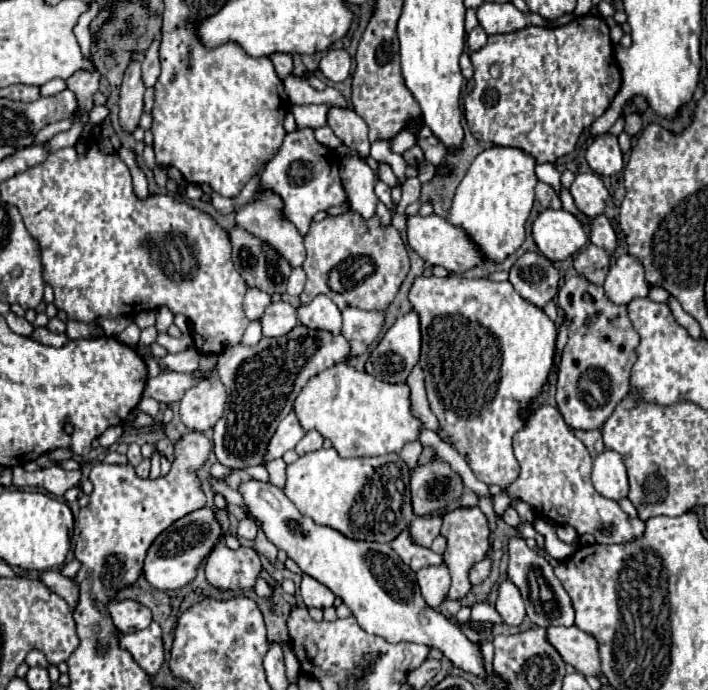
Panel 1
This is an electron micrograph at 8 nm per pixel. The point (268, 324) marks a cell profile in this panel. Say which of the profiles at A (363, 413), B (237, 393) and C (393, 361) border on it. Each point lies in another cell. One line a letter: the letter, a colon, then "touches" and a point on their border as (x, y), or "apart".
A: apart
B: touches (283, 334)
C: apart

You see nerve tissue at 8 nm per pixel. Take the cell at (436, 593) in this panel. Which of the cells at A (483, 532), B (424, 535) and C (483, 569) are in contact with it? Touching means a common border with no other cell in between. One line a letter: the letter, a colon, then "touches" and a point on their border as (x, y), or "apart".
A: touches (450, 577)
B: apart
C: apart

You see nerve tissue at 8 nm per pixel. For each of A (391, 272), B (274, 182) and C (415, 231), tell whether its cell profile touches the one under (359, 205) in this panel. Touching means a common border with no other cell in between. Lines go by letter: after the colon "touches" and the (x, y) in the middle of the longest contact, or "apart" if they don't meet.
A: touches (359, 212)
B: touches (341, 180)
C: apart

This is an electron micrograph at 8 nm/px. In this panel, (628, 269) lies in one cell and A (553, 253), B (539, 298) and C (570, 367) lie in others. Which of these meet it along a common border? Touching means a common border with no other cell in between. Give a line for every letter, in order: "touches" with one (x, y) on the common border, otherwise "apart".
A: apart
B: apart
C: touches (609, 299)

